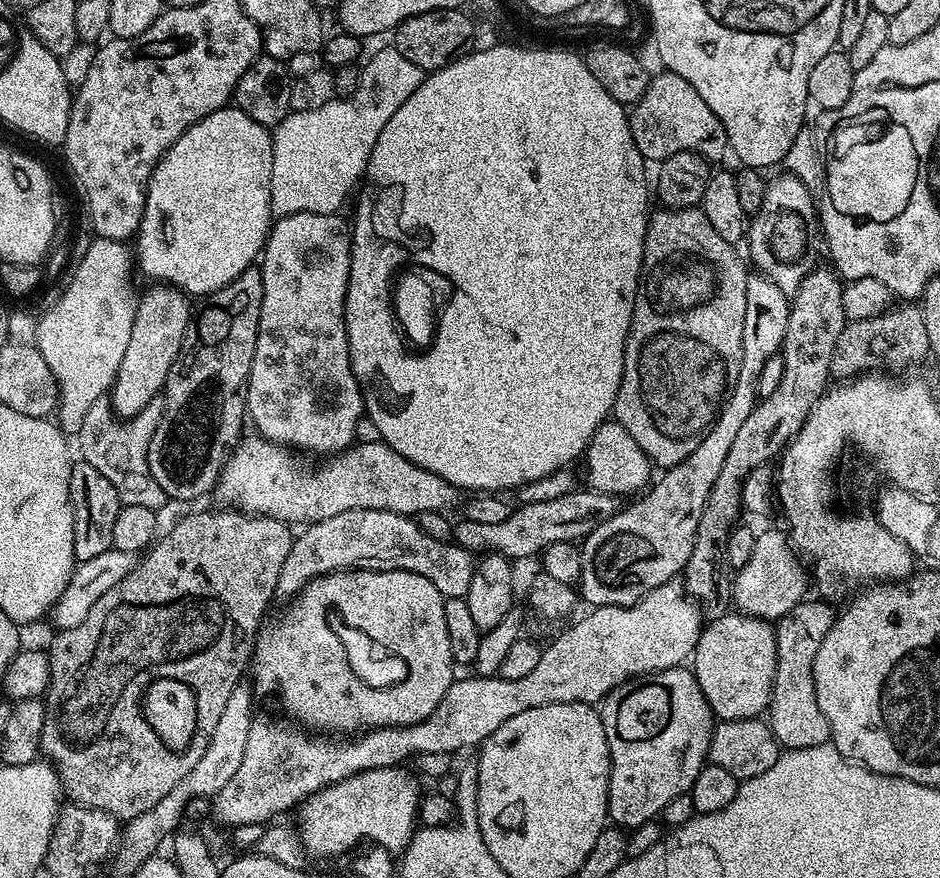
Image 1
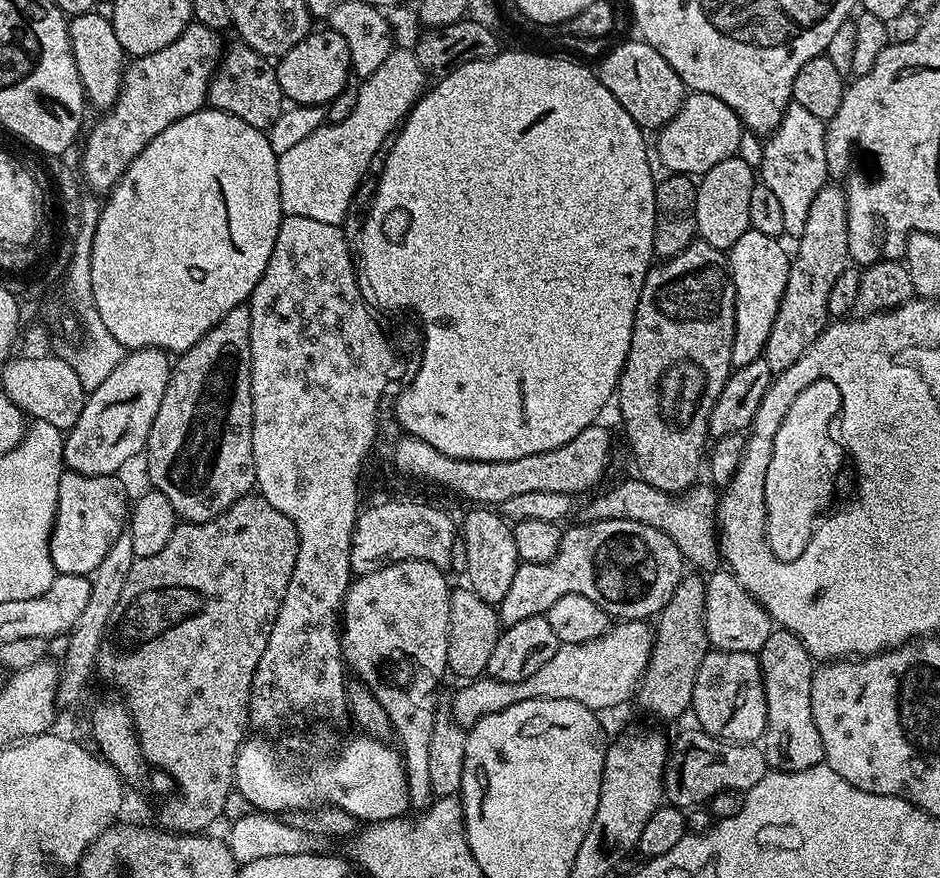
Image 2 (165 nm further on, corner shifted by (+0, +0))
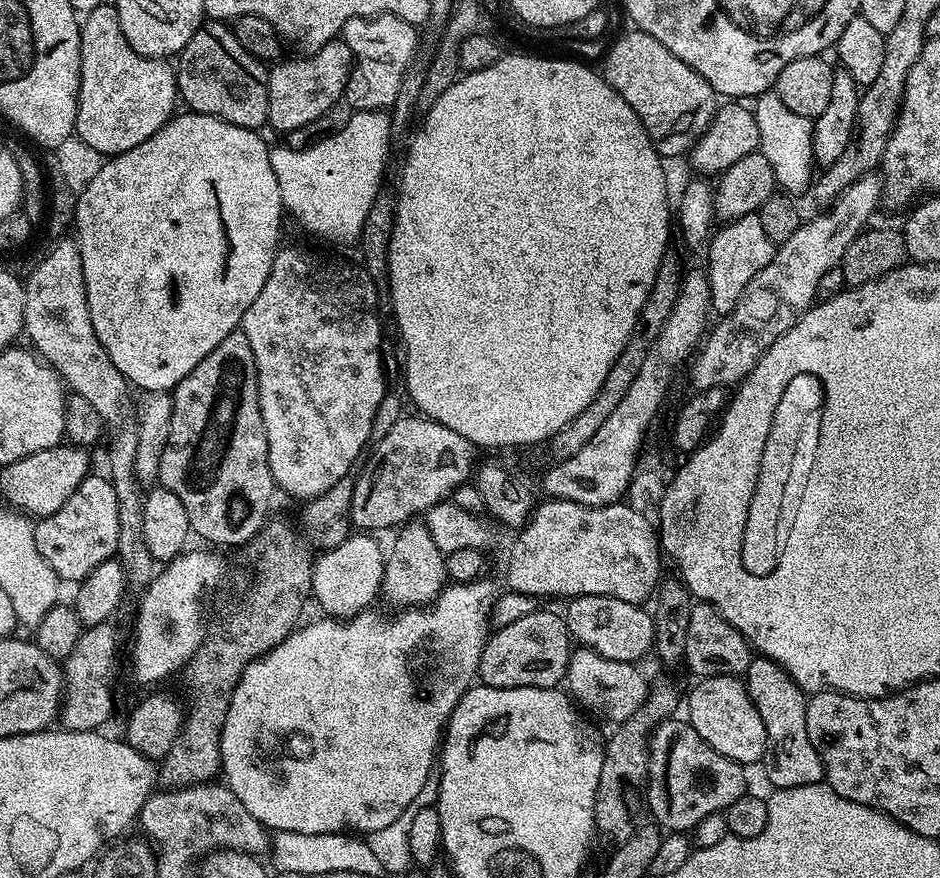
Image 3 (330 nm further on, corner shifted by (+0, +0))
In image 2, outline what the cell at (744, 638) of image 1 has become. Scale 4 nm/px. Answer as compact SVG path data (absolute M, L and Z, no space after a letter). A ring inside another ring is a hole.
M708 651L706 658L702 658L702 666L698 666L698 678L694 678L690 712L691 715L696 715L696 720L700 723L697 725L703 731L720 740L728 740L732 744L750 744L759 741L766 726L766 694L759 659L750 652Z

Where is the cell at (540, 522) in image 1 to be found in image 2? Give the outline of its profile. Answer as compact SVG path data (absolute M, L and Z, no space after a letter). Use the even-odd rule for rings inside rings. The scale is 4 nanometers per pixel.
M639 478L624 480L601 496L596 504L600 511L597 513L602 520L633 520L646 526L654 526L654 530L662 530L678 546L685 561L691 567L692 564L696 567L693 569L711 574L722 564L716 522L718 492L715 487L703 483L697 483L686 492L673 494L658 490L650 486L650 482Z

